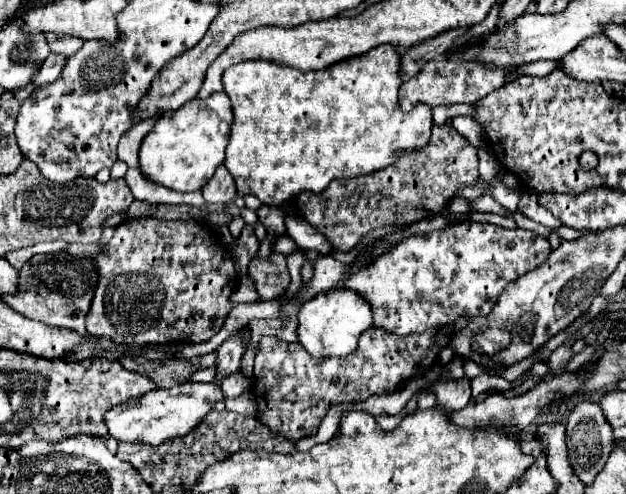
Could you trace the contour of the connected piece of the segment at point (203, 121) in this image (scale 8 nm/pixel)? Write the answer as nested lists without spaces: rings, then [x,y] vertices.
[[[212,93],[208,99],[194,99],[174,113],[162,115],[152,131],[142,139],[138,159],[140,173],[162,187],[172,191],[198,191],[214,175],[216,167],[224,161],[232,125],[230,99],[224,93]]]

